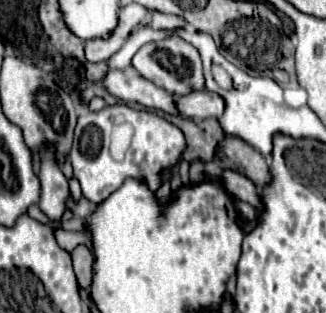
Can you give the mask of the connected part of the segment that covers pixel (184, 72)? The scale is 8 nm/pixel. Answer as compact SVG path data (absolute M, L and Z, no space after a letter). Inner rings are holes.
M170 36L166 40L142 46L138 50L138 54L134 56L132 64L144 78L162 86L164 90L170 90L170 94L174 94L174 96L186 96L194 90L204 90L200 54L198 54L198 50L194 50L194 46L190 46L188 42L184 42L178 36Z

